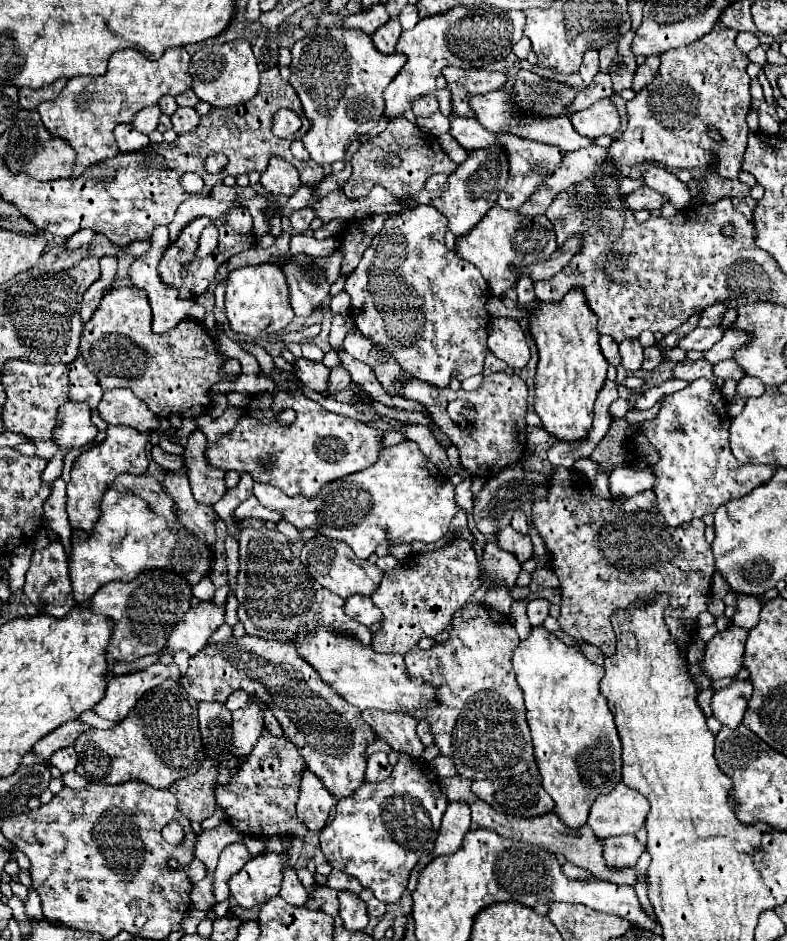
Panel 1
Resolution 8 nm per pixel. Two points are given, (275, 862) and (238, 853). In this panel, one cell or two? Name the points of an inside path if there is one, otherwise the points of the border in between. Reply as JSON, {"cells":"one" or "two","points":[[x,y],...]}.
{"cells":"two","points":[[230,896],[229,886],[227,885],[230,876],[241,871],[244,864],[251,860],[251,857]]}

